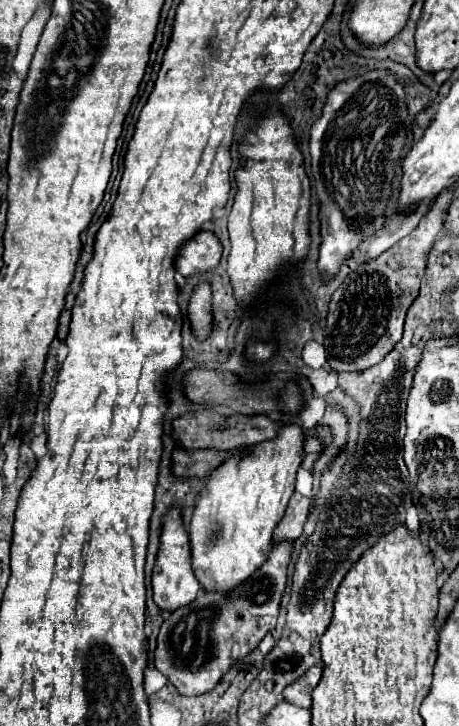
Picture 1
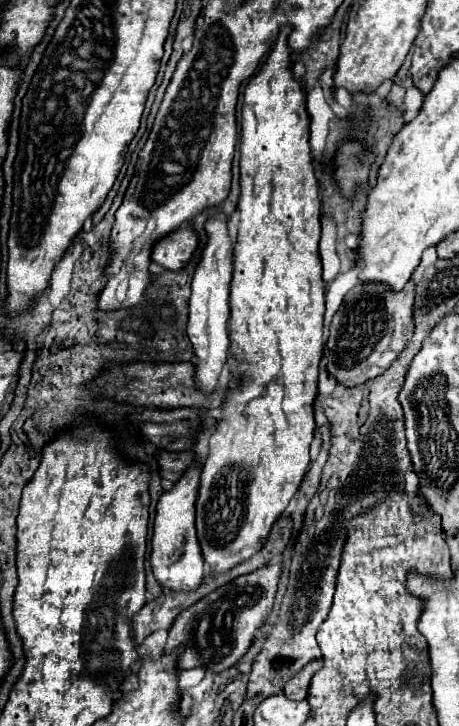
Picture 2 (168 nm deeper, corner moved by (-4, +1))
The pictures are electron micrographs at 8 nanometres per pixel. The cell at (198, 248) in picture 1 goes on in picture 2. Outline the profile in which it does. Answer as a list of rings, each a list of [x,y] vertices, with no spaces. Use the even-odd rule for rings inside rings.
[[[178,228],[160,238],[152,248],[152,260],[166,270],[182,270],[198,246],[198,236],[192,228]]]

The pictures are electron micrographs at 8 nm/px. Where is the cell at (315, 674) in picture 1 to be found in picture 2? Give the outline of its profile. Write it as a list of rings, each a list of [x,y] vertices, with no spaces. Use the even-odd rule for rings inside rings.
[[[312,660],[308,662],[298,674],[294,674],[288,684],[284,686],[284,694],[290,698],[290,700],[304,700],[306,694],[308,694],[308,684],[314,676],[314,672],[318,672],[322,668],[322,660]]]

